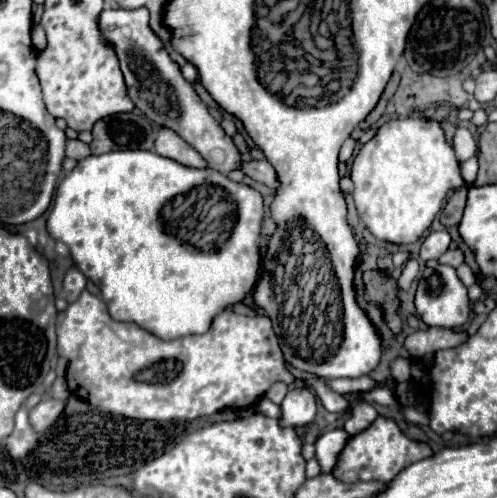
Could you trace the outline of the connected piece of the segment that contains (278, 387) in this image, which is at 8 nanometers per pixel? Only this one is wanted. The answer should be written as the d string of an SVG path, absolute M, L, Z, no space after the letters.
M279 382L279 384L273 384L271 388L269 388L269 398L271 398L271 402L275 402L275 404L281 404L283 402L283 398L285 398L285 394L287 394L287 384L283 384L283 382Z

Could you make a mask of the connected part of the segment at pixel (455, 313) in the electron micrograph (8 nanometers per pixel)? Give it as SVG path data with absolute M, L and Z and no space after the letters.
M441 264L437 268L425 268L425 272L421 274L415 294L415 308L419 318L431 328L461 328L469 322L471 316L471 302L467 298L467 288L457 278L455 268Z

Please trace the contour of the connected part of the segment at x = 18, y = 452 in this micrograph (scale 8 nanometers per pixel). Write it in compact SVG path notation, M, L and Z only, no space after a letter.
M23 406L15 416L15 430L7 438L7 450L13 458L23 458L27 456L27 452L31 452L31 448L35 448L37 442L39 442L39 434L31 428L29 408Z

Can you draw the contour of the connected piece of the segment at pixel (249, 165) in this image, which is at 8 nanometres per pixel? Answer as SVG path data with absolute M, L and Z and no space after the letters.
M251 160L251 162L243 162L241 164L241 172L245 172L247 176L251 176L257 182L263 182L265 186L269 186L271 190L279 188L279 178L275 174L275 170L271 168L271 164L267 160Z

